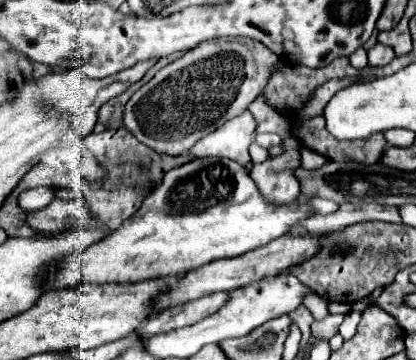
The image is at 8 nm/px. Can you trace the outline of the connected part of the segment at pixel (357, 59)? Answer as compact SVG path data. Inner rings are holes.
M358 48L354 54L350 54L350 66L356 68L356 70L362 70L368 66L368 60L366 60L366 50L364 48Z

